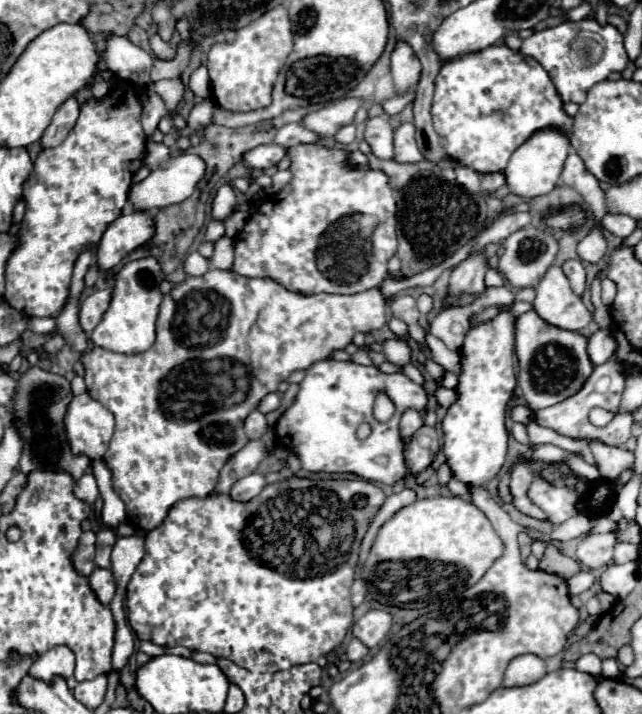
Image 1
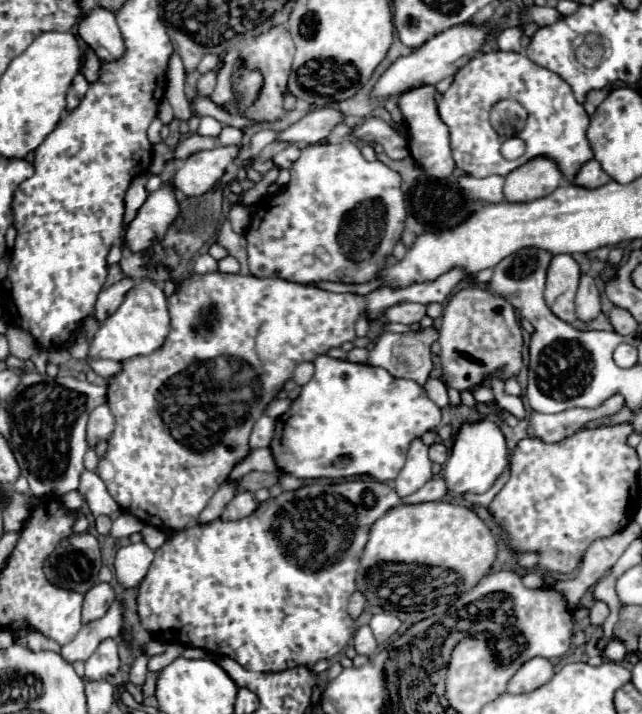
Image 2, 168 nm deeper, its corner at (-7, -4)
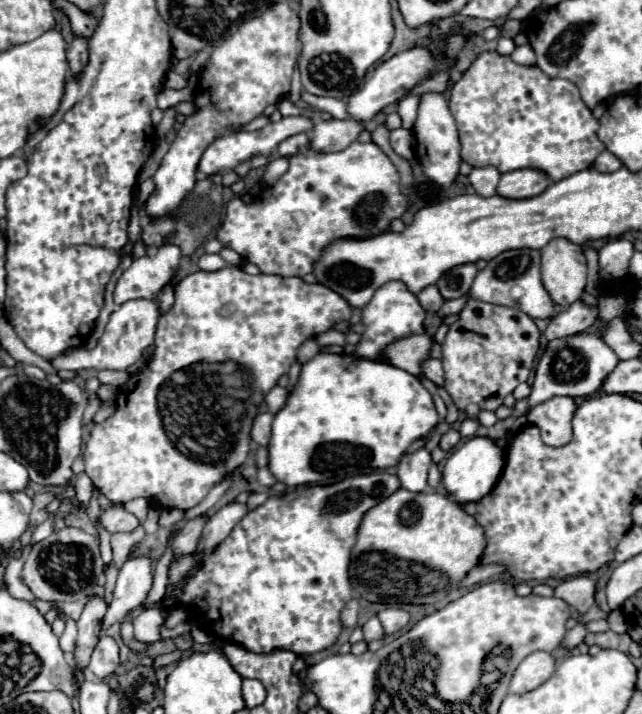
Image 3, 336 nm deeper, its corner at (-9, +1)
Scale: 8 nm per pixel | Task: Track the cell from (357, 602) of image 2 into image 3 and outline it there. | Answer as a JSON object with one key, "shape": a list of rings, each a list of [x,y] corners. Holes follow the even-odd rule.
{"shape":[[[352,598],[352,600],[344,606],[344,610],[342,610],[342,624],[344,624],[344,628],[356,624],[356,620],[358,620],[358,610],[360,610],[358,598]]]}

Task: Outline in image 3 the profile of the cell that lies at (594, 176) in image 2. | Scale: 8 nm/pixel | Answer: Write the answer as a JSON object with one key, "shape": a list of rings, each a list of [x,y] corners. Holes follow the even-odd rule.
{"shape":[[[604,150],[604,152],[596,158],[594,168],[596,168],[598,172],[616,172],[618,168],[622,168],[622,162],[620,162],[614,154],[610,154],[608,150]]]}

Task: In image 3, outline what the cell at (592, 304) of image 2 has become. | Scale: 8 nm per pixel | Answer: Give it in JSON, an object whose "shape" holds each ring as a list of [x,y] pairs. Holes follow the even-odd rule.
{"shape":[[[576,300],[566,312],[562,312],[550,320],[550,324],[543,334],[548,340],[552,340],[552,338],[584,332],[586,328],[590,328],[596,322],[596,318],[598,318],[596,306],[590,306],[590,304],[584,304],[582,300]]]}

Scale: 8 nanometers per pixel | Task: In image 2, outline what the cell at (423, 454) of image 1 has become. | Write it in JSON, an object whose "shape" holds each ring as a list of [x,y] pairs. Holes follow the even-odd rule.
{"shape":[[[434,443],[434,445],[430,447],[430,459],[432,459],[434,463],[446,463],[446,459],[448,459],[448,449],[444,447],[444,443]]]}

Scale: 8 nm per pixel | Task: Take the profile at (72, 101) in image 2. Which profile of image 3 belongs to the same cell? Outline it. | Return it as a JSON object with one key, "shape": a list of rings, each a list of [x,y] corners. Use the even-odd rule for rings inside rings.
{"shape":[[[74,38],[74,42],[68,46],[68,64],[74,76],[80,76],[84,66],[88,64],[88,42],[82,38]]]}

